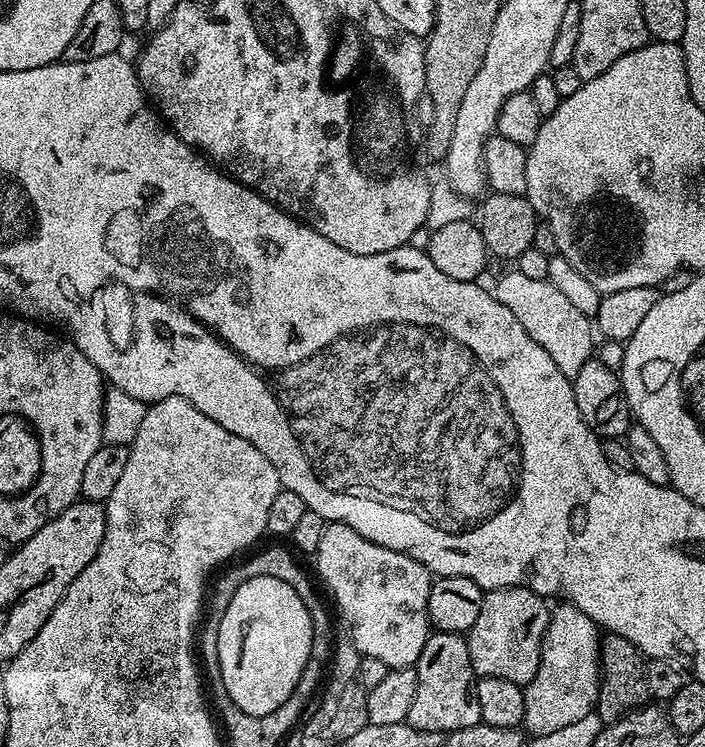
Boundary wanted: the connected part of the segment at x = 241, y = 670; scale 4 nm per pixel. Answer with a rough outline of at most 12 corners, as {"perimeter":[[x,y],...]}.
{"perimeter":[[282,578],[234,590],[214,657],[251,716],[288,703],[312,619]]}

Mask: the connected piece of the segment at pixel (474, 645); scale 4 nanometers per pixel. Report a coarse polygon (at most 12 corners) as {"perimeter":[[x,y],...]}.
{"perimeter":[[485,591],[466,634],[477,677],[538,674],[550,604]]}

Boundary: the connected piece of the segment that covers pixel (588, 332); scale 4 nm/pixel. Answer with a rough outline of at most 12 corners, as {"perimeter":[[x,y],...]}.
{"perimeter":[[514,268],[492,293],[562,374],[594,352],[591,319]]}

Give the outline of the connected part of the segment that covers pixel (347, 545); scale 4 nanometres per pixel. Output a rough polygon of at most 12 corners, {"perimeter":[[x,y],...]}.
{"perimeter":[[329,523],[314,557],[361,656],[411,668],[433,573]]}

